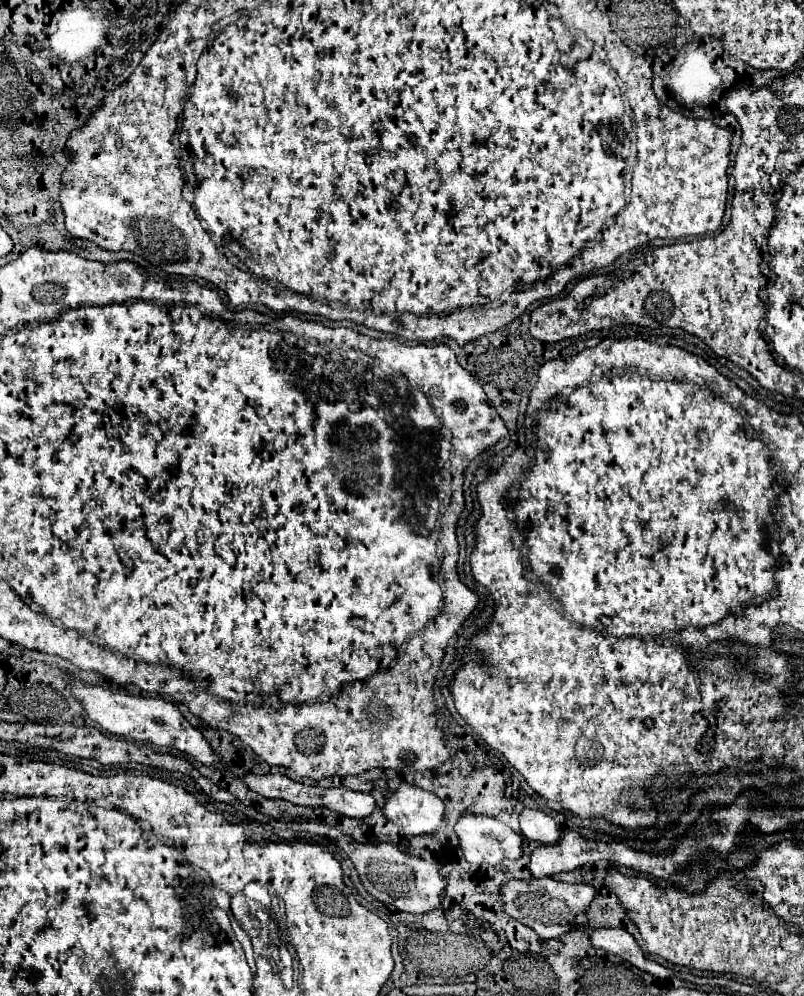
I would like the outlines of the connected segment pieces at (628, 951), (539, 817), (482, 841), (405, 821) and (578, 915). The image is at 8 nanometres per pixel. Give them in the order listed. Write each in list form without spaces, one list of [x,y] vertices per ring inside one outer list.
[[[598,928],[592,932],[590,940],[596,948],[602,948],[602,950],[616,954],[616,956],[622,956],[624,960],[628,960],[636,968],[640,968],[640,970],[656,976],[656,978],[674,978],[676,976],[682,980],[682,972],[664,968],[664,966],[656,964],[654,960],[646,958],[642,954],[640,946],[636,944],[636,940],[624,928]]]
[[[526,808],[520,814],[520,828],[528,840],[536,840],[542,844],[552,844],[559,838],[559,827],[556,827],[554,818],[542,810]]]
[[[464,814],[458,824],[456,824],[456,834],[460,838],[460,848],[462,856],[474,864],[474,866],[484,866],[484,864],[500,864],[506,860],[518,860],[522,856],[522,846],[524,846],[524,836],[510,830],[506,824],[498,822],[492,816],[474,816],[474,814]]]
[[[400,784],[400,788],[386,800],[384,814],[406,836],[434,834],[444,822],[444,802],[414,784]]]
[[[532,878],[532,880],[510,880],[500,890],[504,910],[508,916],[520,920],[522,924],[530,926],[538,932],[540,938],[558,938],[568,934],[570,930],[576,930],[580,926],[588,926],[588,906],[596,898],[596,888],[580,882],[580,884],[568,884],[568,882],[556,882],[552,878]]]

